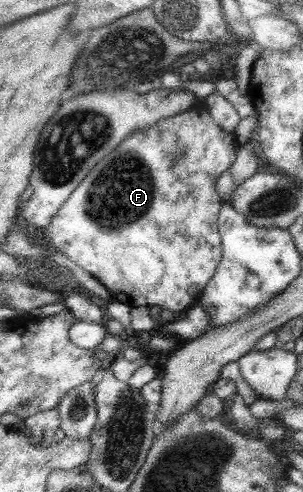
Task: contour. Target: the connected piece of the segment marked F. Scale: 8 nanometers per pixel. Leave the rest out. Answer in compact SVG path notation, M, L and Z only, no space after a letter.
M205 103L194 104L185 112L161 119L152 126L123 139L115 149L109 151L109 155L105 155L105 159L99 159L99 163L95 163L95 167L89 171L89 175L84 175L85 179L78 183L78 186L65 198L55 216L38 233L45 239L45 243L52 252L63 253L69 261L73 261L77 267L81 267L83 271L87 271L89 275L95 277L117 302L127 304L130 308L155 305L162 310L180 315L197 303L201 290L211 279L219 263L220 235L217 231L216 220L223 201L215 193L214 185L217 177L228 171L231 162L234 161L237 145L233 133L229 134L213 123L207 114Z

